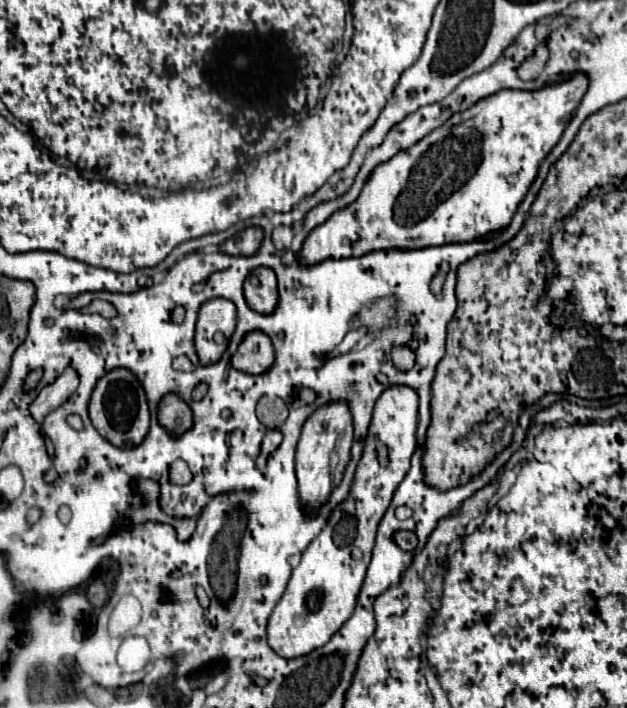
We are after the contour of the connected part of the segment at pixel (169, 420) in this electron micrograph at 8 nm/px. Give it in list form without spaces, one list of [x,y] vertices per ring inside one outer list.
[[[173,393],[165,395],[159,403],[159,423],[169,433],[183,435],[185,431],[189,431],[193,427],[193,415],[191,415],[189,405]]]

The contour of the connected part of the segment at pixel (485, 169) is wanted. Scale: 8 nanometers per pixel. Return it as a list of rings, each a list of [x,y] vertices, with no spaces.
[[[573,73],[535,91],[501,89],[485,99],[479,99],[469,109],[451,115],[423,141],[379,165],[367,179],[355,203],[333,213],[317,227],[319,233],[313,229],[303,243],[301,263],[311,265],[325,261],[327,257],[363,257],[365,253],[381,249],[425,249],[447,243],[471,243],[501,233],[509,227],[519,203],[535,181],[541,161],[561,139],[573,111],[579,107],[587,91],[587,85],[589,79],[585,73]]]

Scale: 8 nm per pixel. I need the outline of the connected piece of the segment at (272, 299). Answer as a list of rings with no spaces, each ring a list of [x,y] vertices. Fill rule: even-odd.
[[[259,267],[253,271],[253,275],[259,279],[259,285],[253,285],[249,279],[245,281],[247,305],[261,315],[269,315],[277,307],[277,299],[279,299],[275,273],[269,267]]]

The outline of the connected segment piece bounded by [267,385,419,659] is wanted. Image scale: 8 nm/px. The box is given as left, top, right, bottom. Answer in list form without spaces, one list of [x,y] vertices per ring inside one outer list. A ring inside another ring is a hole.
[[[405,385],[387,387],[377,399],[351,491],[347,499],[331,511],[327,525],[301,555],[283,597],[269,617],[269,647],[279,657],[295,659],[309,655],[313,649],[323,647],[351,617],[371,561],[377,525],[388,509],[395,489],[407,475],[411,455],[417,447],[417,409],[417,393]],[[347,533],[357,533],[351,545],[347,545]]]

